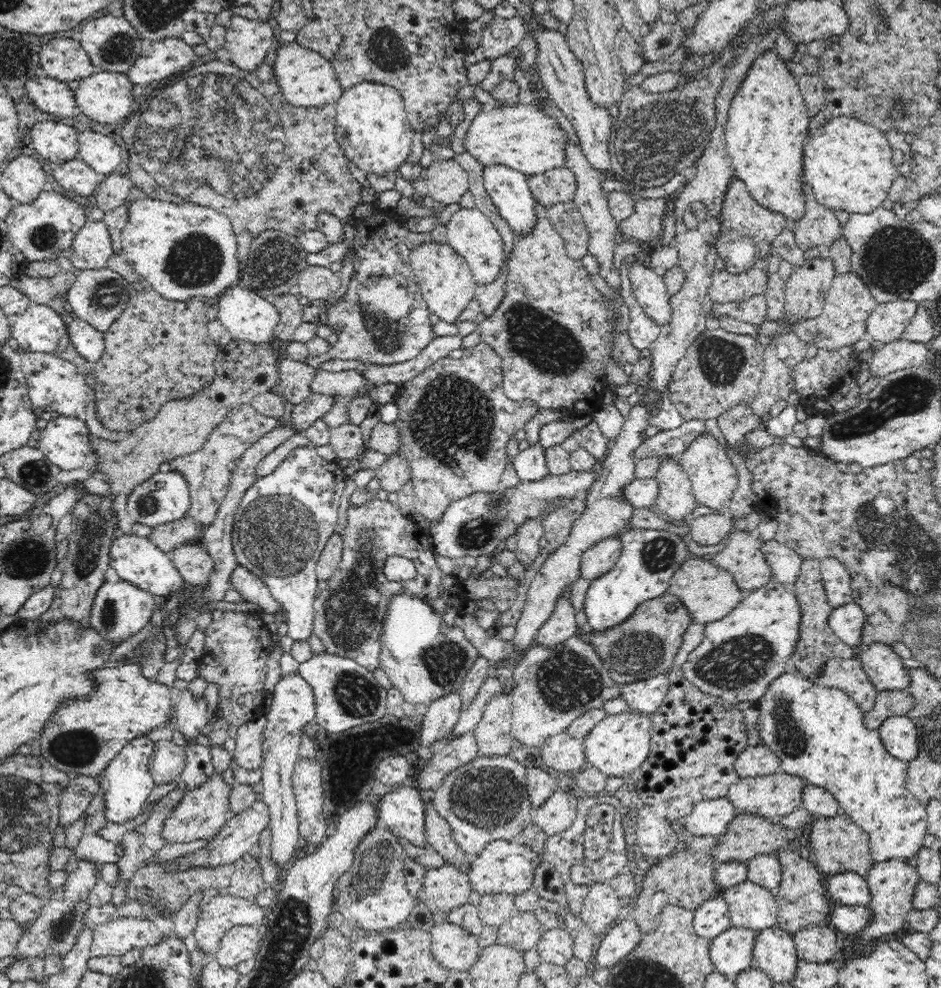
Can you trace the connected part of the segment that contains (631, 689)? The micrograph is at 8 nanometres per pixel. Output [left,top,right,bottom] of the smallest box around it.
[621,673,669,714]

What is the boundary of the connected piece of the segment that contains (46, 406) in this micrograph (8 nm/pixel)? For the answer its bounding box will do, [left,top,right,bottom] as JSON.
[21,351,90,422]

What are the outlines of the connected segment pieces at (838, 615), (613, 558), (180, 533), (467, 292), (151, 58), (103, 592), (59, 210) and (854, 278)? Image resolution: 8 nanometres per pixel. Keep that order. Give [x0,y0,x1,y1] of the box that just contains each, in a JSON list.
[[829,600,867,648],[580,536,622,579],[148,517,203,553],[410,241,478,324],[125,38,196,86],[90,579,156,642],[6,188,89,261],[758,272,879,351]]

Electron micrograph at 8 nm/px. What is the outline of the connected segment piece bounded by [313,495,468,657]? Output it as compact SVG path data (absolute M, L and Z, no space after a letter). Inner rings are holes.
M377 495L360 506L350 505L347 512L348 527L343 533L343 552L338 572L327 581L326 588L315 596L315 635L324 643L327 653L344 657L346 644L362 646L368 638L378 638L376 630L383 630L389 602L393 596L410 593L436 609L450 627L468 604L462 581L452 574L444 574L436 565L436 553L429 534L418 527L416 521L402 514L390 496ZM390 556L401 556L414 563L416 576L407 581L391 581L384 574L384 562Z

